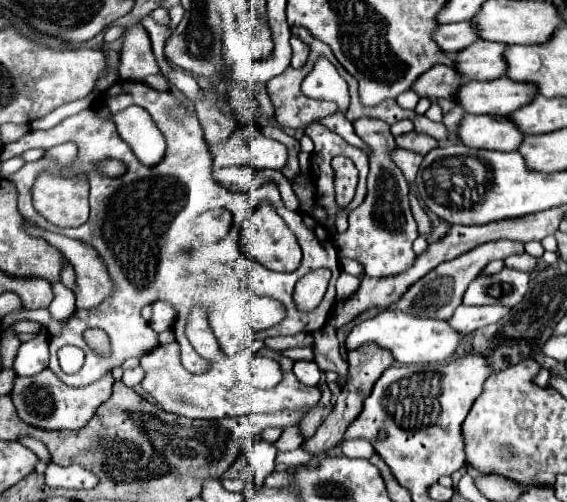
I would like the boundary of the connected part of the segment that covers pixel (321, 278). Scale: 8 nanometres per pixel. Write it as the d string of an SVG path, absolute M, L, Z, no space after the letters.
M325 268L305 274L293 290L293 302L295 302L297 310L313 312L319 306L319 302L323 300L329 278L331 278L331 272Z

